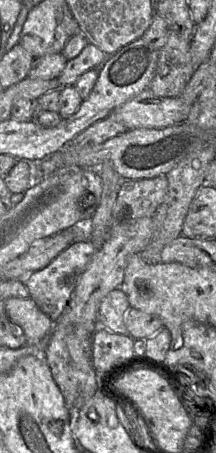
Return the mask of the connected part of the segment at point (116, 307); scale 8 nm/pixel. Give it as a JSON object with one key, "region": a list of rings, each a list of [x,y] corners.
{"region":[[[122,288],[109,292],[101,301],[98,311],[98,327],[105,327],[111,332],[128,335],[124,324],[124,315],[130,304]]]}

